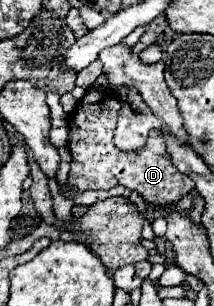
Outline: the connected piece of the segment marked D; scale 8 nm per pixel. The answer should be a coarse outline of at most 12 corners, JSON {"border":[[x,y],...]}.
{"border":[[88,90],[70,114],[68,186],[172,204],[194,188],[152,130],[114,142],[122,102]]}

